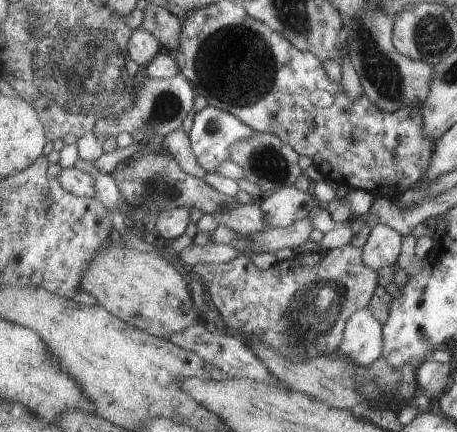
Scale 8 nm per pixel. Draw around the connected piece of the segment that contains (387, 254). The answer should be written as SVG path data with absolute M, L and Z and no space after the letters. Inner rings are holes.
M376 224L363 245L363 260L377 271L382 267L396 265L403 250L404 236L396 229Z

